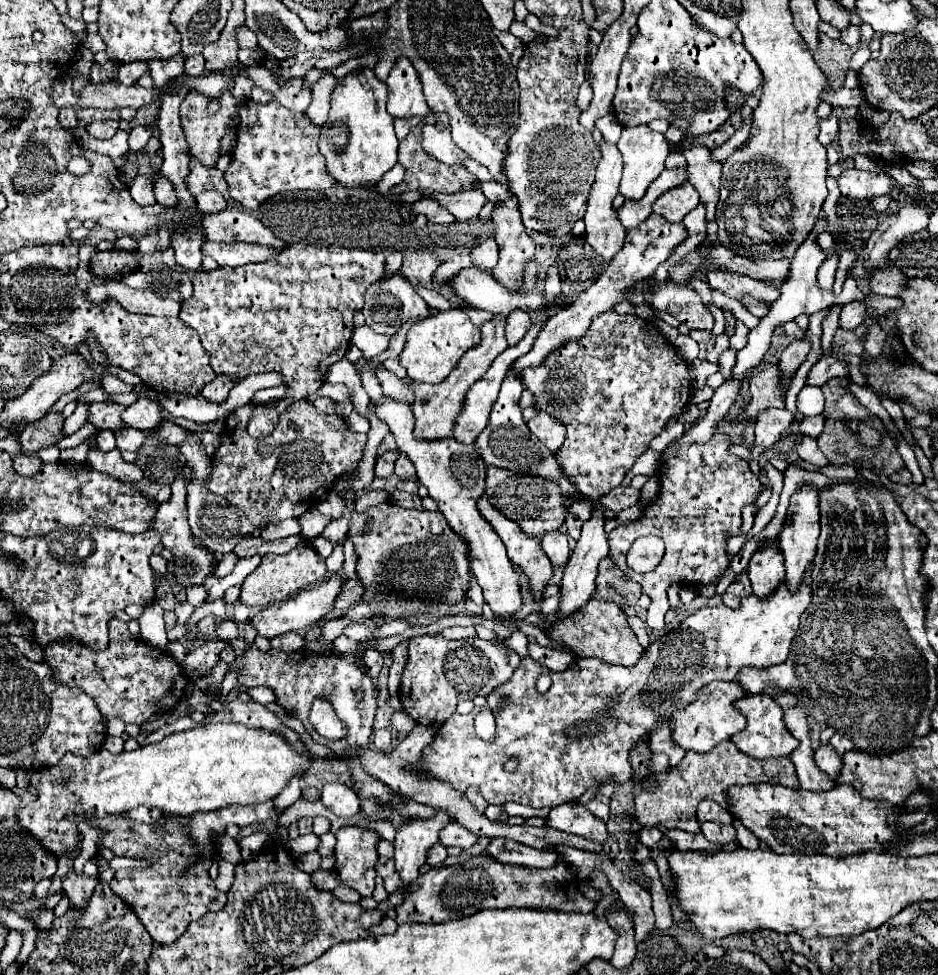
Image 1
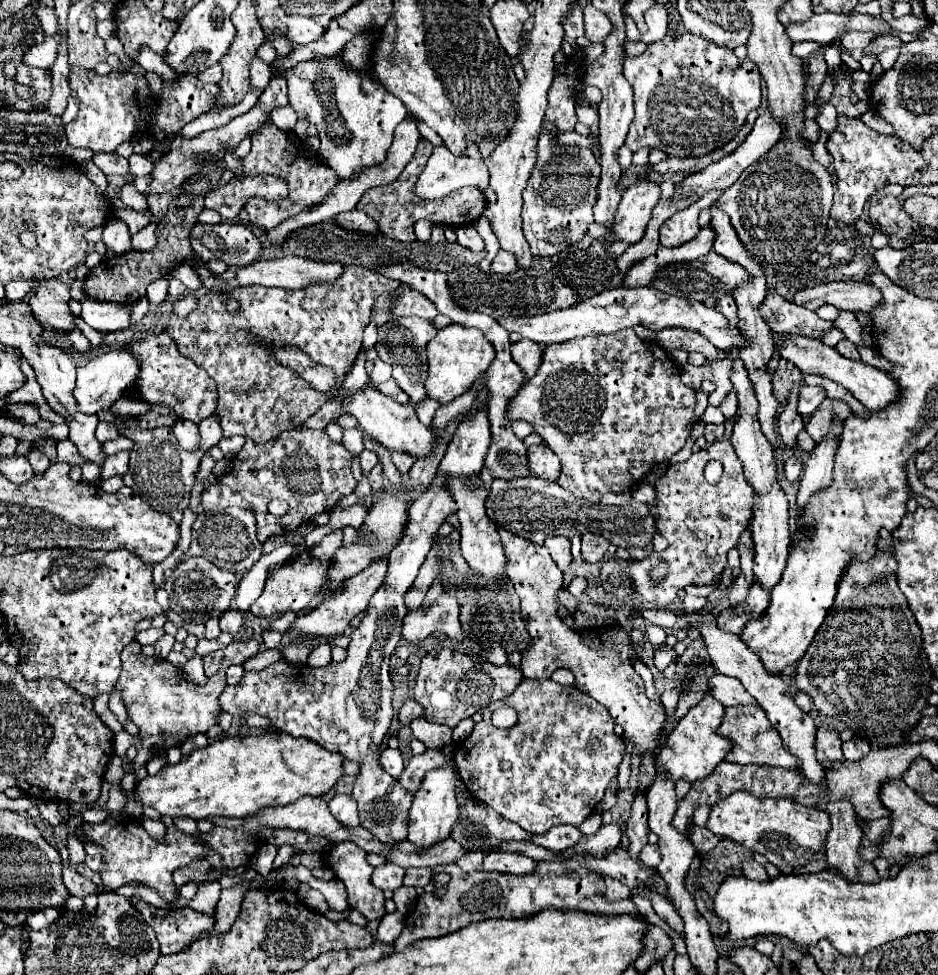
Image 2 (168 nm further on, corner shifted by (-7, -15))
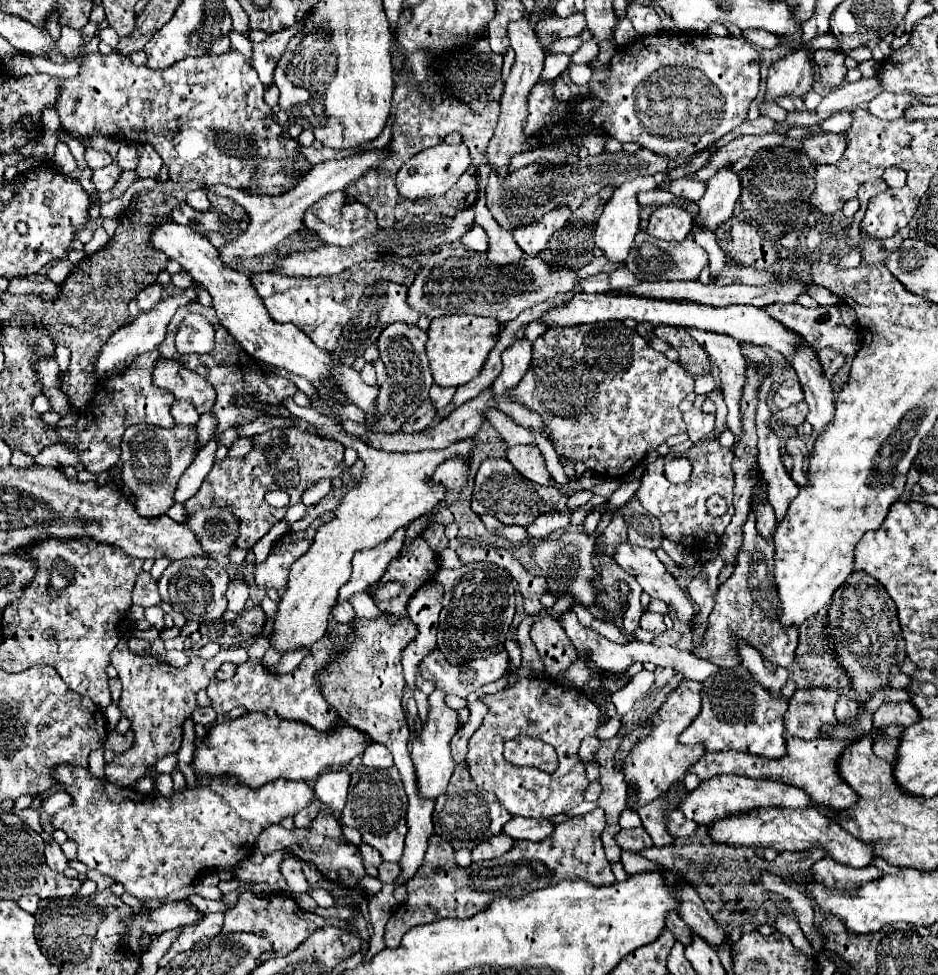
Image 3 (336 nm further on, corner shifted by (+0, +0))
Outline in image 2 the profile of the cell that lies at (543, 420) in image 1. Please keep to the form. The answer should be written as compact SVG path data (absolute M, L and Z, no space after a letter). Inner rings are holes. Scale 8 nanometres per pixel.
M535 444L535 446L529 446L529 470L537 478L557 480L561 472L561 462L549 446Z

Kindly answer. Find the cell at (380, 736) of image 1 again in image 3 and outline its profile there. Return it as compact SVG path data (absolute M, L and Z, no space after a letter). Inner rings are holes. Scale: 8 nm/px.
M372 743L366 753L362 755L362 765L364 767L380 767L380 769L390 769L392 767L392 757L390 751L380 745L380 743Z

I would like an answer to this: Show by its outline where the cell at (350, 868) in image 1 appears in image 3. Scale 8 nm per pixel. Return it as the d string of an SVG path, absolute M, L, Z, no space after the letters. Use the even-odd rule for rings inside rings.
M318 813L316 819L312 821L312 825L308 829L284 829L280 825L268 825L258 841L256 841L256 849L262 851L264 855L270 855L274 851L286 851L298 859L302 859L304 863L310 863L330 881L334 881L336 885L344 885L344 887L356 887L360 883L360 879L366 875L364 867L362 867L362 857L358 853L358 847L348 843L342 835L342 827L340 823L334 819L332 813Z

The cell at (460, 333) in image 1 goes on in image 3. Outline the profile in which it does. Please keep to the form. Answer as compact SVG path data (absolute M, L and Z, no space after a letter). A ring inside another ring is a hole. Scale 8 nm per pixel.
M438 317L430 323L426 355L430 359L430 369L434 381L440 387L460 387L472 381L486 363L490 349L496 345L502 325L486 317Z

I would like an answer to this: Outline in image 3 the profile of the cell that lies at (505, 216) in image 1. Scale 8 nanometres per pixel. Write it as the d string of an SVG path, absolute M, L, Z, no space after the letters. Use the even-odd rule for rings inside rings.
M526 19L510 23L508 25L508 37L510 37L510 45L512 45L512 49L516 53L516 61L514 61L514 67L512 67L512 73L510 73L508 81L504 83L504 93L502 93L502 99L500 99L502 113L500 113L500 119L498 119L496 133L494 133L490 145L488 145L488 151L486 151L486 157L494 165L498 177L508 177L510 157L516 155L516 153L526 151L528 137L522 135L522 123L528 117L526 95L536 85L536 81L540 77L540 71L542 71L542 65L544 65L544 57L546 57L546 53L538 45L538 37L534 33L534 27Z

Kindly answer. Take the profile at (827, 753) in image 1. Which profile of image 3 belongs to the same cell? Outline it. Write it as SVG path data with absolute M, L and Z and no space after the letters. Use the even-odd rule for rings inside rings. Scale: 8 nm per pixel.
M804 687L796 689L790 697L790 707L784 713L784 725L788 735L800 739L820 737L824 725L834 725L834 705L838 693L824 687Z

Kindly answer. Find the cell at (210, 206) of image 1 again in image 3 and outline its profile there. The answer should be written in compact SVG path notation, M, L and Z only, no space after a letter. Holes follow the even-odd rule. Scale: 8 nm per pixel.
M196 189L192 193L188 193L186 197L186 203L198 211L208 211L210 209L210 201L206 197L206 191L204 189Z

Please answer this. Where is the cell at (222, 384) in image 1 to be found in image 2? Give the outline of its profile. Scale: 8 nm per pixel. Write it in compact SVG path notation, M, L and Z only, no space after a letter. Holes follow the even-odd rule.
M217 414L207 416L201 422L201 450L209 450L211 446L217 446L221 440L223 432L221 432L221 420Z

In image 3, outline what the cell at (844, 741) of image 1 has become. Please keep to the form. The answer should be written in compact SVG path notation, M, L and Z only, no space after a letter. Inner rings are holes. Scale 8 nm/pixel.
M840 695L836 701L836 719L838 723L844 723L846 719L852 719L858 711L858 701L848 697L848 695Z

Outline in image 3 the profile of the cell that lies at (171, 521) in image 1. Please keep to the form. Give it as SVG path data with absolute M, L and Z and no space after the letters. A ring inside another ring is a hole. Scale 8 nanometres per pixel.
M190 557L190 561L174 561L164 571L162 579L158 581L158 589L164 603L170 603L178 613L182 613L188 621L216 621L224 615L228 599L228 573L222 565L218 565L212 557Z

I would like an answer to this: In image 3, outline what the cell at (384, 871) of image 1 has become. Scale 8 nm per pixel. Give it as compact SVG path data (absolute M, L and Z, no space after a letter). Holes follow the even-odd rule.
M366 843L360 845L360 853L362 853L362 859L368 861L370 865L374 865L374 867L378 867L382 863L382 857L378 857L378 851L374 847L366 845Z

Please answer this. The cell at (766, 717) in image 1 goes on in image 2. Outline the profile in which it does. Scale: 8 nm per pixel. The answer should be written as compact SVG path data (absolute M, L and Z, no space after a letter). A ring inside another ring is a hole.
M755 704L755 706L733 706L727 708L723 724L717 728L721 736L727 736L733 740L733 750L725 756L725 760L735 762L735 764L759 764L759 766L781 766L781 768L799 768L799 760L789 754L783 748L779 732L769 724L769 718L765 710Z

